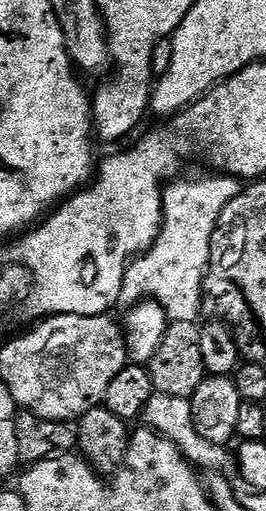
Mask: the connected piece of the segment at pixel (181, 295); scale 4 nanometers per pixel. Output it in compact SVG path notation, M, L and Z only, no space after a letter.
M212 175L216 177L196 177L193 181L173 180L164 186L164 222L160 224L160 234L158 239L151 245L145 253L141 253L136 260L131 261L128 265L126 275L122 279L122 295L120 296L119 308L129 311L135 308L137 304L144 301L156 301L164 309L169 322L181 321L182 323L190 323L191 321L199 322L202 317L204 307L204 277L208 274L208 264L210 263L210 251L212 250L212 240L214 239L214 227L218 227L218 219L222 215L222 211L226 211L226 205L232 199L239 195L242 185L237 178L227 175Z

